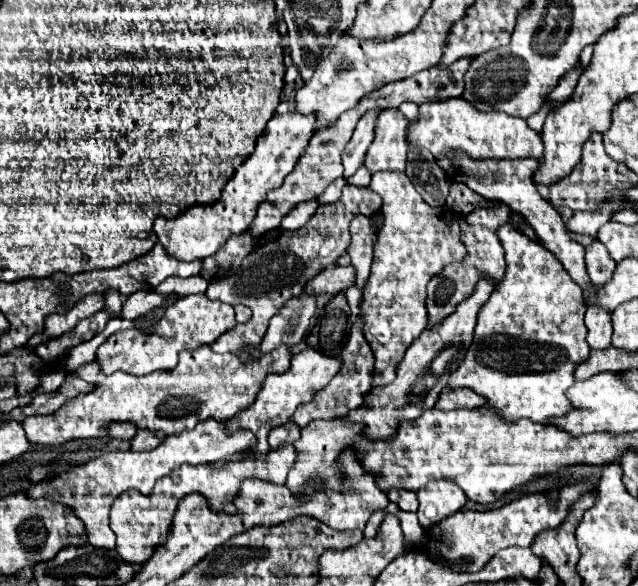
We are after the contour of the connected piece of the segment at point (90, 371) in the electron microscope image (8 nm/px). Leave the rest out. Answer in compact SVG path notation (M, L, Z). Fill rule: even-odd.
M96 359L90 361L90 363L86 363L86 365L82 365L82 367L78 367L78 369L74 371L76 377L84 379L84 381L90 383L90 385L96 385L96 383L98 383L98 373L100 373L100 365L98 365Z

